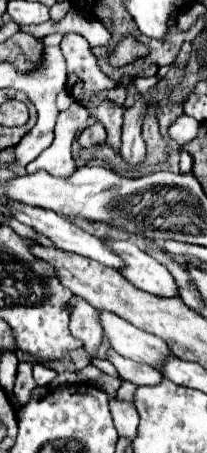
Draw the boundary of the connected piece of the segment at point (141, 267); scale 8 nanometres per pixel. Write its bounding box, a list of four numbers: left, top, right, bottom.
[103,238,179,298]

